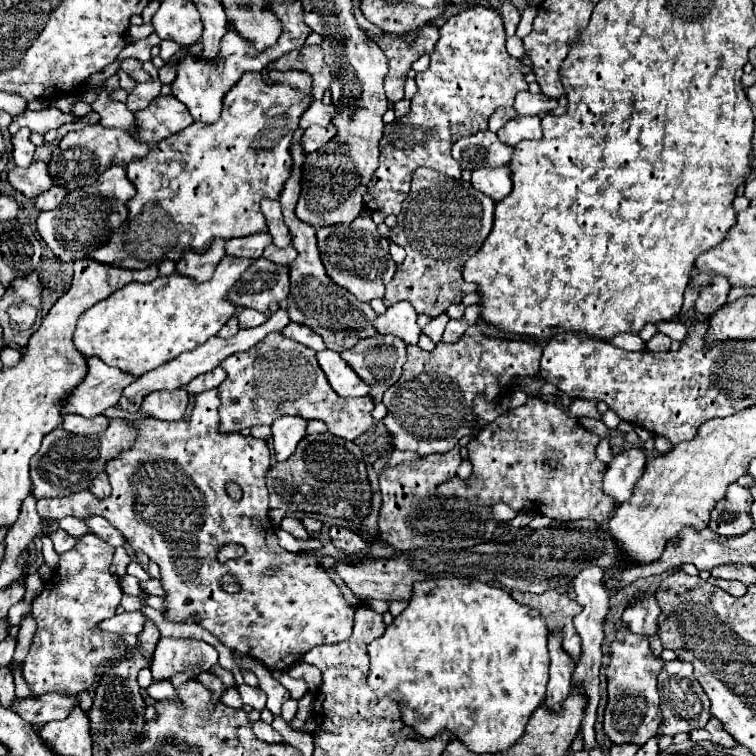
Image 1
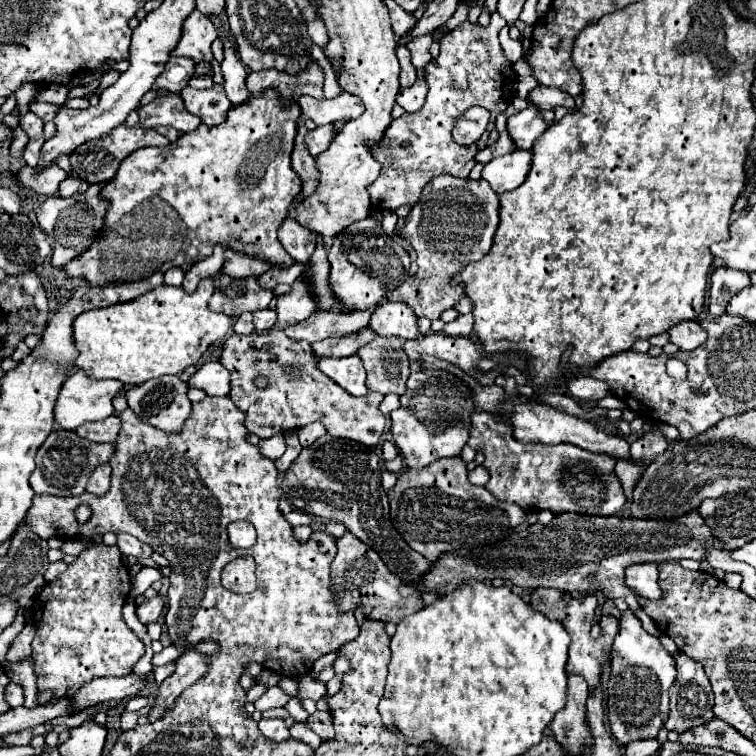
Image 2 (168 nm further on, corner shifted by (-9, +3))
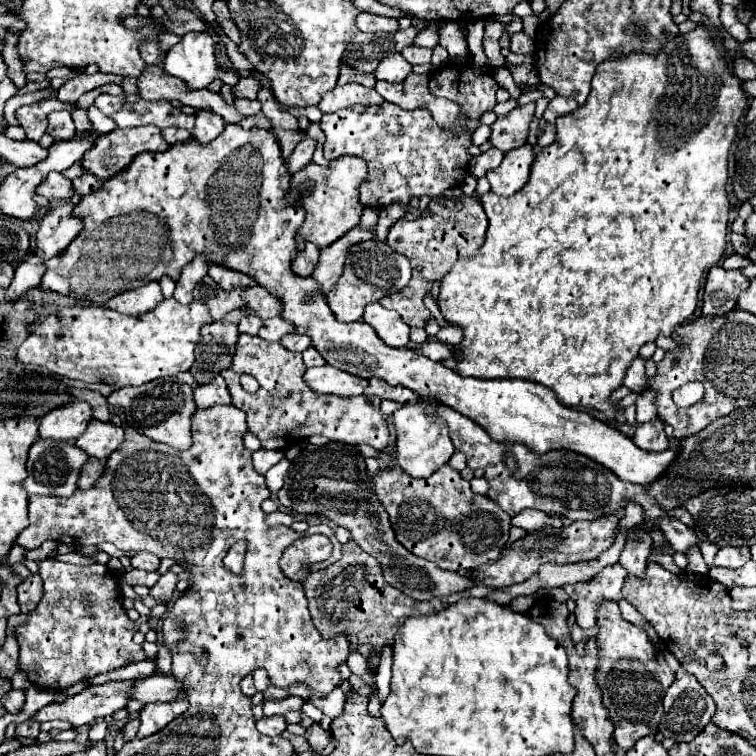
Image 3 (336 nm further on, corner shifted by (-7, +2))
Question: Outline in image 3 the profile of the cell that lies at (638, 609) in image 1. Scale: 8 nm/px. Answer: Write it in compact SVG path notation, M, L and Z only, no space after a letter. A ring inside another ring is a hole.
M640 528L640 534L634 534L626 540L626 546L620 554L620 564L628 570L628 574L638 574L642 576L646 570L646 558L650 556L650 546L652 538L648 532Z

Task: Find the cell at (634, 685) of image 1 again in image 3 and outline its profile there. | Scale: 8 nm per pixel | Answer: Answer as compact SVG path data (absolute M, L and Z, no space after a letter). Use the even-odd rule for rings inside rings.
M602 600L598 604L598 668L596 680L602 692L602 704L614 722L614 740L620 748L630 750L640 738L654 736L662 718L662 694L674 682L664 656L652 646L646 632L620 616L618 604Z

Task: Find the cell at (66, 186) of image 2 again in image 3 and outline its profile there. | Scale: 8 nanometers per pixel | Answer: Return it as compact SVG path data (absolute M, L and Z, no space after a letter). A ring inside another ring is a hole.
M88 172L88 174L80 176L80 178L76 178L72 184L74 184L74 190L76 190L78 196L86 196L86 194L96 192L102 186L102 180L98 180L94 174Z

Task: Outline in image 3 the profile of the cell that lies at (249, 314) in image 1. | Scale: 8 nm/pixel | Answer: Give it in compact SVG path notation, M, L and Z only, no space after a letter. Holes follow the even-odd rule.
M282 316L264 320L264 326L260 330L260 336L268 342L278 342L282 336L290 334L294 330L294 326L290 326L290 322L286 322Z

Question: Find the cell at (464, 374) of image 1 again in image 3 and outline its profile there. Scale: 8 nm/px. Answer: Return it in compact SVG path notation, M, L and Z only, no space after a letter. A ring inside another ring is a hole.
M426 402L424 404L404 404L400 410L396 410L394 426L396 426L396 462L412 478L432 476L454 454L454 446L450 442L446 424L438 416L426 414Z

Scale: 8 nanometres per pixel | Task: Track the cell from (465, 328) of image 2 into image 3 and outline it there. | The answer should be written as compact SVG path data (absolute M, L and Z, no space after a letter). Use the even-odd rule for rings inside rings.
M442 326L436 334L436 340L448 344L448 346L456 346L462 342L462 328L458 326Z

